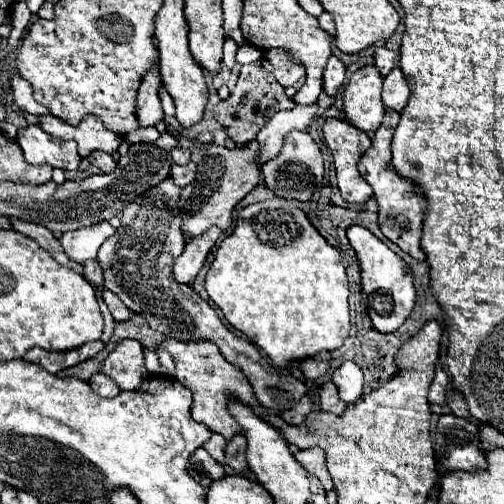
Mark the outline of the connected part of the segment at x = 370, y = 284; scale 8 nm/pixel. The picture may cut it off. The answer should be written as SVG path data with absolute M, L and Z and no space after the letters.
M360 225L348 227L348 241L354 247L360 267L362 267L362 295L364 295L364 303L368 307L368 315L372 319L372 325L380 333L396 331L410 317L414 303L416 303L412 269L404 263L404 259L400 259L394 251L390 251L366 227L360 227Z

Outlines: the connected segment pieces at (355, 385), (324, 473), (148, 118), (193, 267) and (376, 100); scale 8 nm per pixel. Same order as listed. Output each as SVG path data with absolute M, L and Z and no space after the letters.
M346 361L338 369L334 369L332 381L336 383L342 401L346 401L348 405L354 405L354 401L358 401L358 397L362 395L364 375L354 361Z
M318 447L302 449L302 451L296 451L294 457L296 457L296 461L298 461L308 473L316 475L316 477L322 481L322 485L324 485L326 491L332 491L332 489L334 489L334 487L332 487L332 481L330 481L330 473L328 473L328 469L326 469L326 455L324 455L322 449L318 449Z
M158 69L146 73L140 89L138 89L138 97L136 97L136 117L138 117L138 127L150 127L156 125L162 117L162 105L160 105L160 97L158 97L158 89L162 85L160 73Z
M208 229L206 233L202 233L202 237L194 237L188 239L184 253L178 257L178 261L174 263L174 279L178 283L192 283L194 277L198 275L198 271L202 269L212 245L218 241L222 229Z
M364 65L350 75L344 89L344 111L346 119L372 135L384 119L386 107L382 105L382 75L376 65Z

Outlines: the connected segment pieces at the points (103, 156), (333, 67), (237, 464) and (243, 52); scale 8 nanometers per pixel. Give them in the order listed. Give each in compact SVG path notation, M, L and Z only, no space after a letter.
M90 153L90 157L86 157L92 165L98 165L104 173L110 173L116 165L116 161L112 159L110 153Z
M330 55L328 65L324 69L324 91L328 95L336 95L344 83L344 75L346 75L344 63L336 55Z
M234 435L224 449L226 465L230 465L234 471L244 471L248 469L246 465L246 437L244 435Z
M246 43L246 45L236 53L236 61L242 63L242 65L244 65L244 63L258 61L260 57L262 57L262 51L258 51L256 47L252 47L252 45L248 45L248 43Z

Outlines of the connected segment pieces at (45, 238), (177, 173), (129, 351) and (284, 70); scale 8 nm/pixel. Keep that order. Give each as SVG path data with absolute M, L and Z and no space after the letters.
M14 217L10 219L10 223L12 223L12 227L14 227L18 233L24 233L26 237L32 237L40 247L44 247L44 251L48 251L60 265L72 267L74 271L82 273L82 265L72 263L72 261L66 257L64 249L60 247L60 241L52 235L50 229L46 229L46 227L38 225L38 223L30 223L30 221L14 221Z
M188 163L184 167L178 167L178 165L172 165L172 177L174 177L174 183L180 185L180 187L186 187L190 181L194 181L196 177L196 163Z
M122 339L114 347L114 351L102 361L100 373L114 379L122 391L138 389L144 383L144 379L148 377L140 341Z
M266 49L264 57L272 63L274 67L274 77L284 85L290 87L294 85L300 77L304 77L306 69L302 67L302 63L294 61L284 49Z

